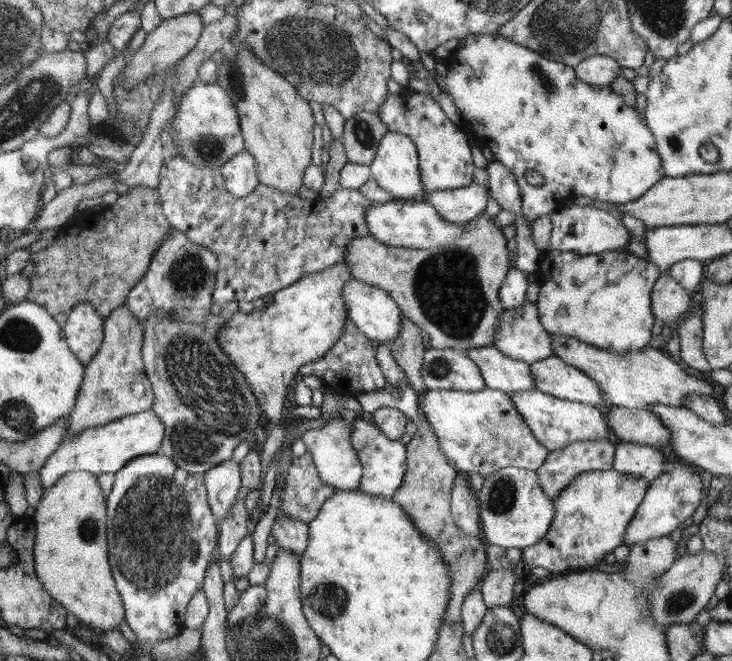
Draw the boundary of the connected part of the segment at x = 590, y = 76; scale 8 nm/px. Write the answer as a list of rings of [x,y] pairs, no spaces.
[[[606,55],[590,56],[574,67],[580,80],[589,85],[610,86],[620,76],[620,63]]]

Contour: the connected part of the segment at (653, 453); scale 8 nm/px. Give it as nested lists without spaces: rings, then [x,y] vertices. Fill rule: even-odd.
[[[616,442],[612,469],[634,477],[644,477],[650,484],[662,473],[667,460],[661,448],[631,442]]]

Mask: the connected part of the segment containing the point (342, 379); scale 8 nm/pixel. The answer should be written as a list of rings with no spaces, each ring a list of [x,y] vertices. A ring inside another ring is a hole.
[[[346,320],[344,334],[338,338],[338,342],[320,360],[305,364],[299,368],[298,372],[302,376],[318,376],[326,387],[342,395],[378,391],[386,386],[386,380],[378,366],[374,346],[370,341],[352,321]]]

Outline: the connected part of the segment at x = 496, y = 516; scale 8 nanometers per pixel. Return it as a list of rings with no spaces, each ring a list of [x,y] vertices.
[[[506,467],[486,476],[481,490],[474,491],[480,511],[483,542],[504,548],[528,548],[538,544],[554,520],[554,501],[546,496],[536,471]]]

